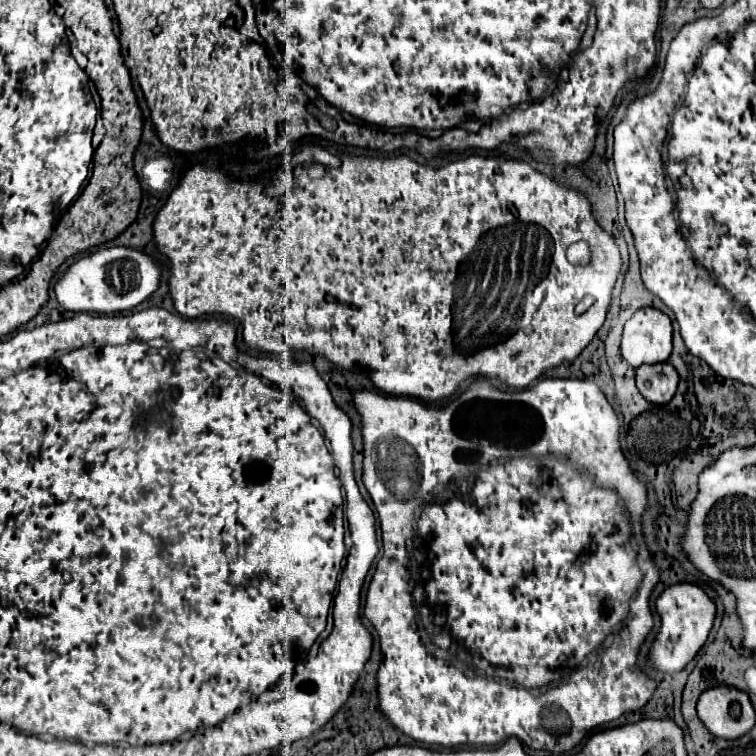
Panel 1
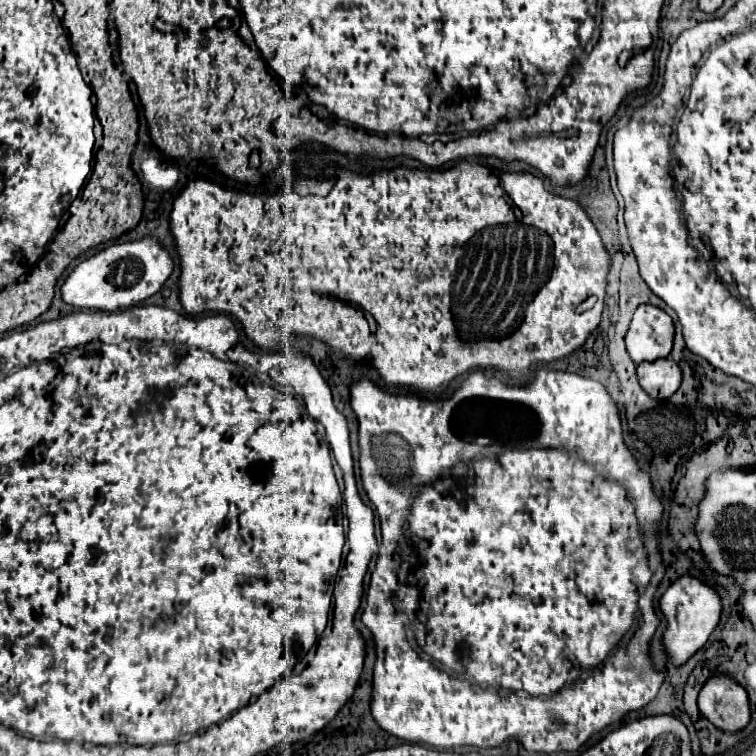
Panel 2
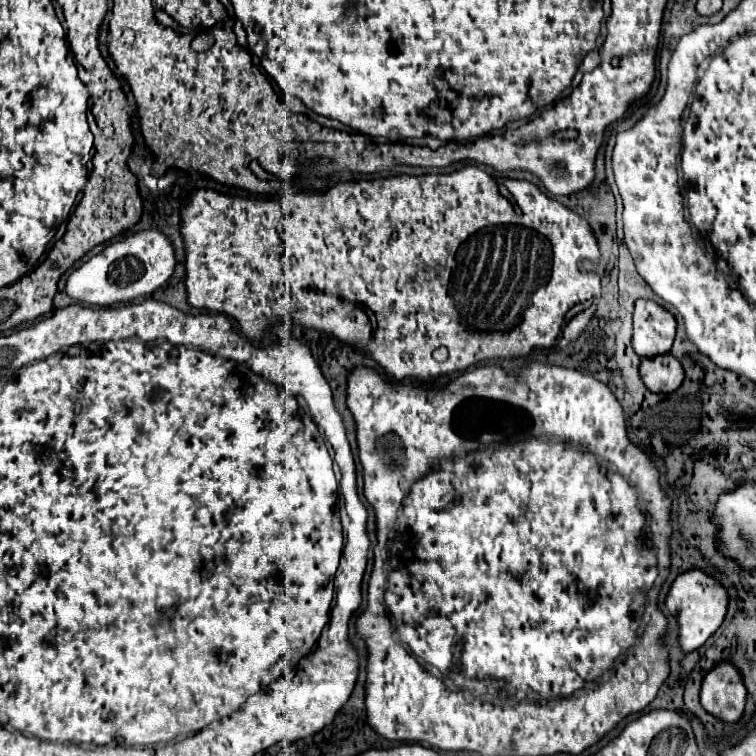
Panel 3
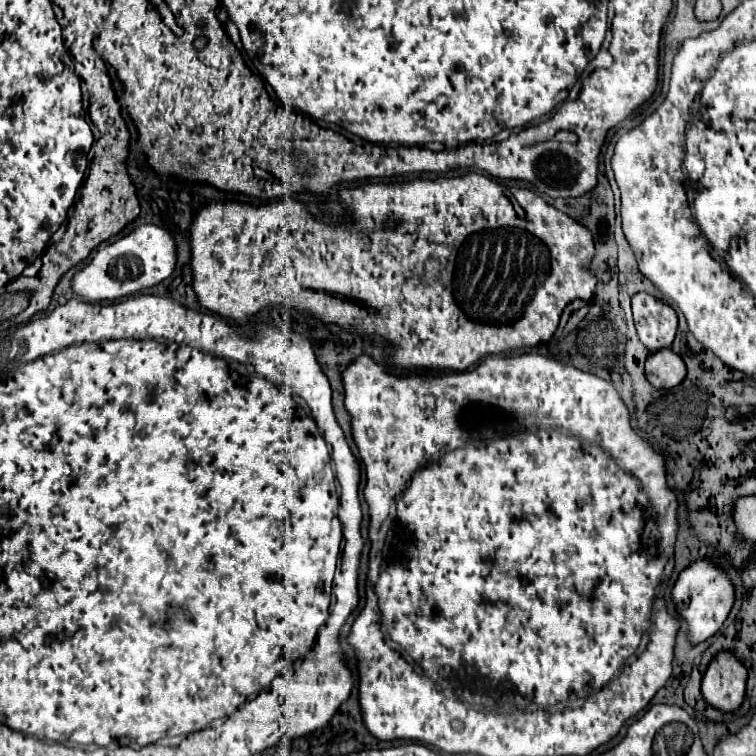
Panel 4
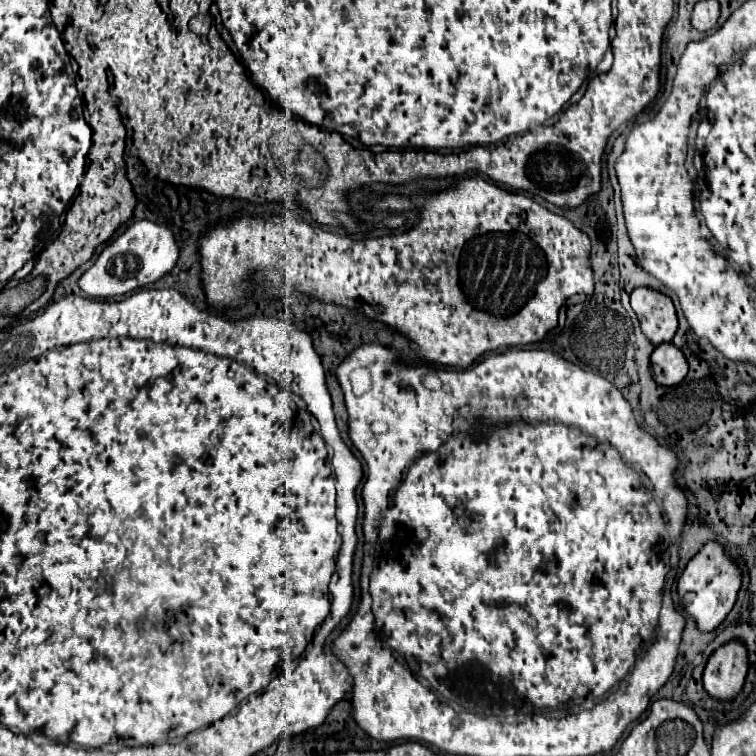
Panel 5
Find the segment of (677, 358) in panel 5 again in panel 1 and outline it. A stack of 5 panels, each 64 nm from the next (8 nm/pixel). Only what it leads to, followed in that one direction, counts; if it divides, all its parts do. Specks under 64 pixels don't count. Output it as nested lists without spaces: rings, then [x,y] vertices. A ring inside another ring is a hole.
[[[668,362],[656,366],[640,366],[636,370],[636,386],[648,402],[662,406],[668,404],[676,392],[678,372]]]

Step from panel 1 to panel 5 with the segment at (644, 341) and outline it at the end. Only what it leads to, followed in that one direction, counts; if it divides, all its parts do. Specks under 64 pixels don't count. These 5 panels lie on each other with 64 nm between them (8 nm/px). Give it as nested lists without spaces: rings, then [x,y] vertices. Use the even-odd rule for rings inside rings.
[[[636,288],[630,294],[630,300],[640,328],[652,346],[672,342],[678,330],[678,318],[670,298],[650,288]]]

